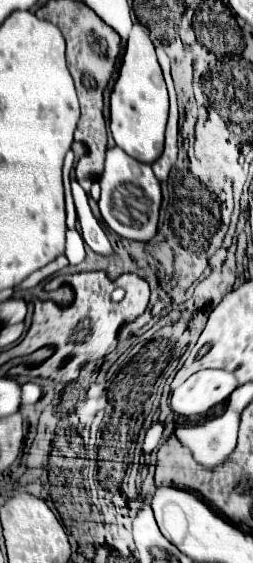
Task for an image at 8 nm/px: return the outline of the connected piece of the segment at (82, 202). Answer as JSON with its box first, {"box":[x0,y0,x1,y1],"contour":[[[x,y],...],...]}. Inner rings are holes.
{"box":[71,179,113,255],"contour":[[[73,179],[71,181],[71,189],[73,189],[73,199],[75,199],[75,207],[77,207],[77,215],[81,221],[81,235],[85,239],[85,243],[97,253],[97,255],[113,255],[113,247],[103,231],[103,227],[99,225],[99,221],[93,217],[89,203],[87,203],[87,193],[83,191],[83,187]]]}

